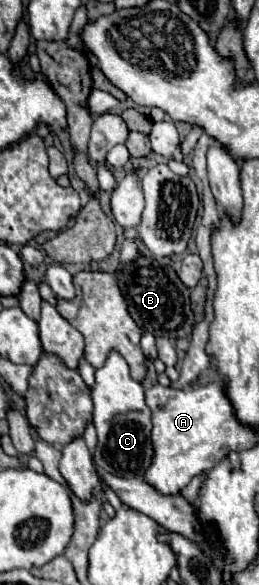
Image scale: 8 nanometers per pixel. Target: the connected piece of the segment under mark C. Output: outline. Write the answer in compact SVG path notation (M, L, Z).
M111 352L105 366L95 370L95 386L91 388L91 396L95 402L93 424L99 436L95 450L97 468L123 478L143 478L153 458L153 444L149 438L151 410L145 406L143 386L131 380L129 366L117 352Z

